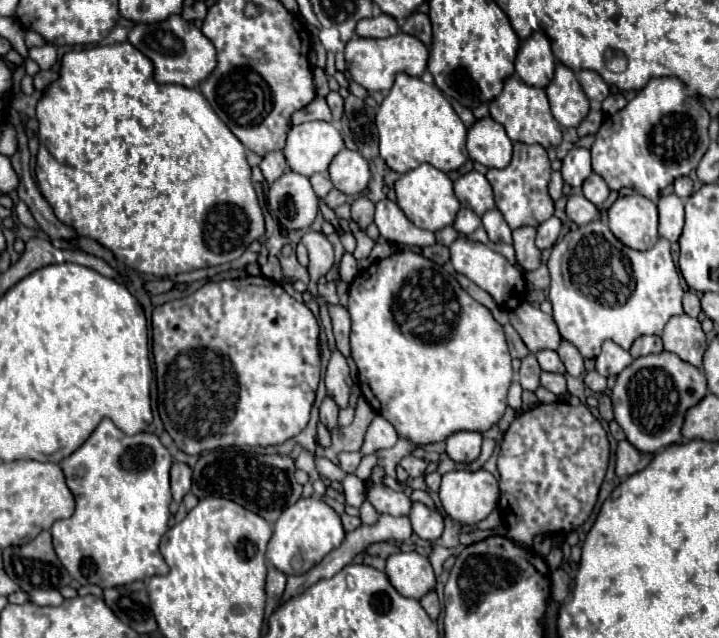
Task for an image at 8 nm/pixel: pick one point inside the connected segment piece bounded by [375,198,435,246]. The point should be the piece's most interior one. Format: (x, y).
(395, 227)

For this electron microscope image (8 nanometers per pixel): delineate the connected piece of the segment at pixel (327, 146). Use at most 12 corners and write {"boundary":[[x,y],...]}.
{"boundary":[[329,122],[289,130],[283,154],[293,172],[325,172],[345,148]]}

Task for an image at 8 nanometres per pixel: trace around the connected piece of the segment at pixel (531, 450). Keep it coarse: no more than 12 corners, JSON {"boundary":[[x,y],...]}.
{"boundary":[[537,404],[503,436],[507,538],[589,518],[609,438],[583,404]]}

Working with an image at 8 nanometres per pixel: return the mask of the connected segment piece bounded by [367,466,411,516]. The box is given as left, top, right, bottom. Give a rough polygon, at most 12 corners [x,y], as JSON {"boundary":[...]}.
{"boundary":[[385,470],[369,476],[367,500],[379,514],[409,514],[409,496],[385,486]]}

